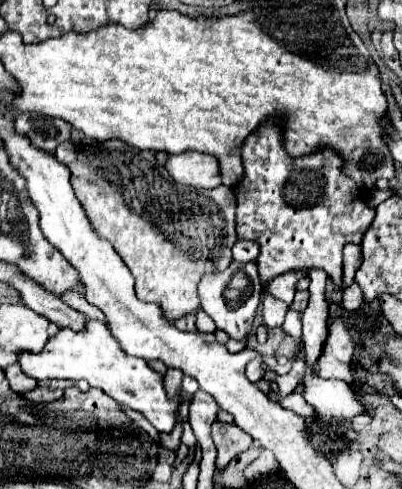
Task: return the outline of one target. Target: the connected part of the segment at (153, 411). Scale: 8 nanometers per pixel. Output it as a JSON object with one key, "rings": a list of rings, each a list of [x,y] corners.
{"rings":[[[89,320],[85,332],[73,332],[73,330],[59,330],[45,348],[39,354],[19,354],[19,364],[23,372],[39,382],[51,380],[51,378],[63,378],[63,380],[87,380],[89,386],[101,388],[105,394],[109,394],[115,402],[129,406],[131,410],[141,412],[159,432],[171,432],[177,422],[179,406],[187,400],[185,394],[169,396],[165,390],[163,376],[155,372],[145,360],[131,358],[121,352],[117,340],[113,340],[113,334],[103,322]]]}

